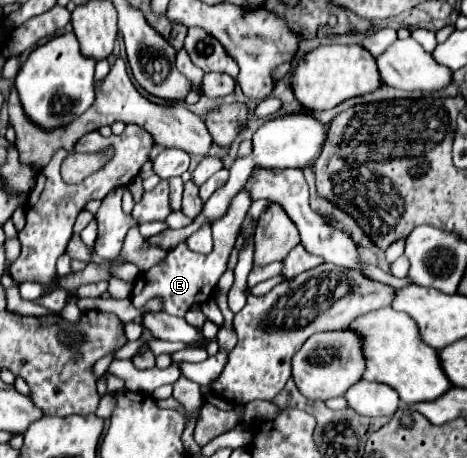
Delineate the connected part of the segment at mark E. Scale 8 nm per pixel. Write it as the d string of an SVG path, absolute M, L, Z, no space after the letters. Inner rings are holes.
M240 191L240 195L236 195L236 199L232 199L228 215L224 215L224 219L218 219L216 223L212 223L212 237L214 237L214 249L208 255L202 253L194 253L188 251L186 243L182 243L180 247L174 247L172 251L168 251L166 259L162 263L158 263L156 267L148 269L146 273L142 273L132 289L132 305L136 309L144 309L144 305L154 299L160 297L164 311L168 315L176 315L176 317L184 317L186 311L190 309L190 305L194 303L204 303L206 299L212 297L212 291L216 289L218 279L222 277L222 273L226 271L226 263L228 257L234 249L234 241L240 233L240 227L248 215L248 209L252 205L252 197L248 191Z

